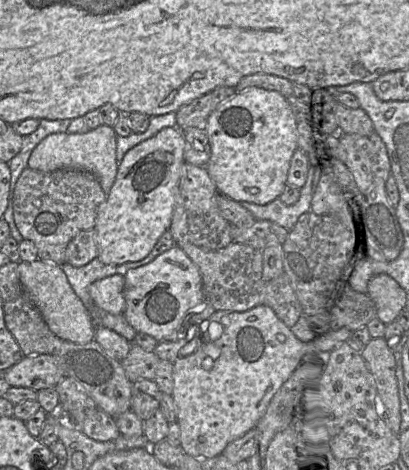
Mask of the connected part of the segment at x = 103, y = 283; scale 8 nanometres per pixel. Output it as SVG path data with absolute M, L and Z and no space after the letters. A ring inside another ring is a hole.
M114 274L97 280L89 286L93 305L113 315L124 314L124 276Z

